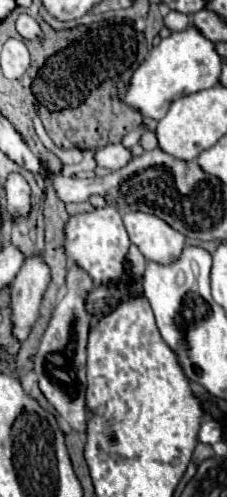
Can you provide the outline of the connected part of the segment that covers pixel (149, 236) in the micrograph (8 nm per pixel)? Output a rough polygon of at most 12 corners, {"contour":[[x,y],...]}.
{"contour":[[142,211],[124,213],[130,241],[148,261],[172,263],[184,235]]}

